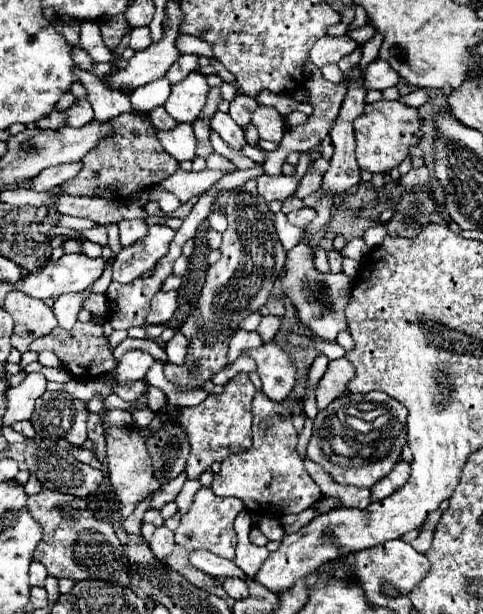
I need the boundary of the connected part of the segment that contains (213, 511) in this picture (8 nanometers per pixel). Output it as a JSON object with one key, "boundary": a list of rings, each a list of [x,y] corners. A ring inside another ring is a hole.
{"boundary":[[[200,488],[194,496],[192,506],[188,512],[182,514],[180,526],[176,530],[176,542],[188,550],[210,550],[218,554],[220,558],[234,560],[234,550],[236,550],[236,532],[234,532],[234,518],[238,512],[244,510],[244,504],[238,498],[218,498],[214,496],[212,488]]]}

